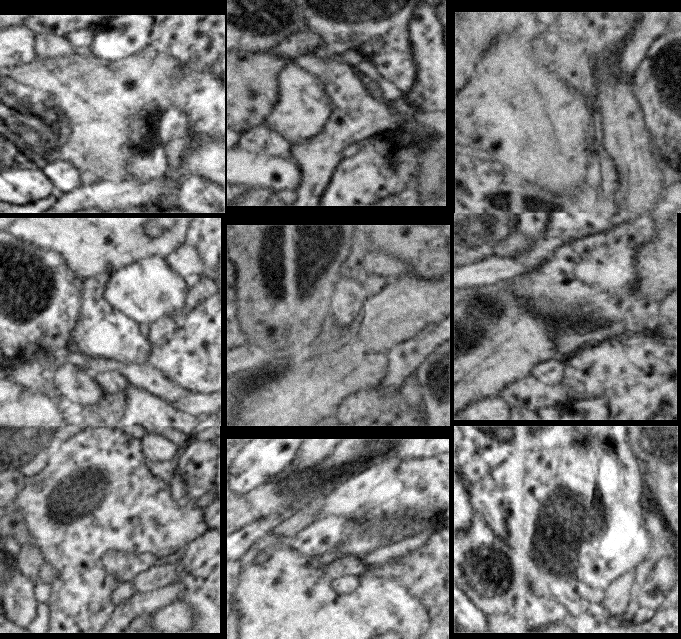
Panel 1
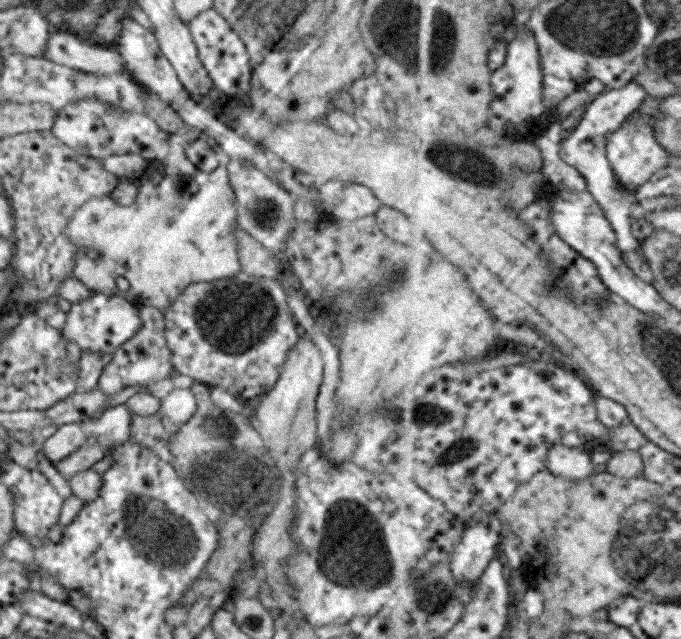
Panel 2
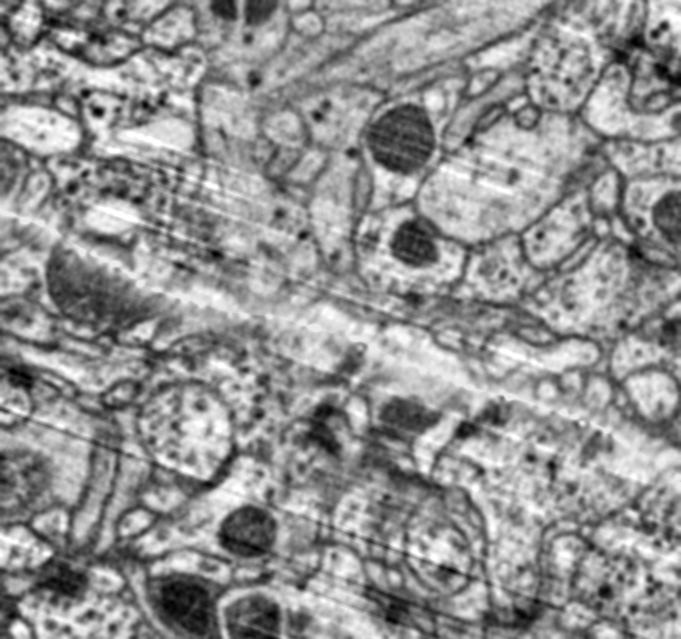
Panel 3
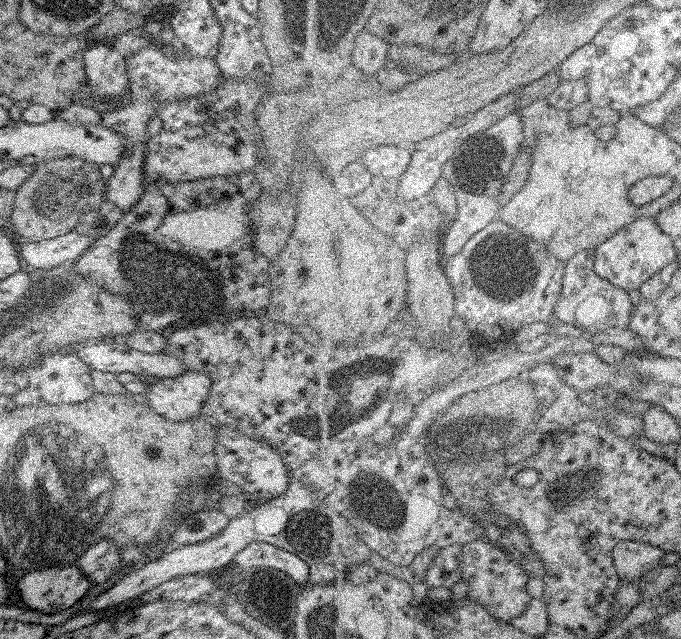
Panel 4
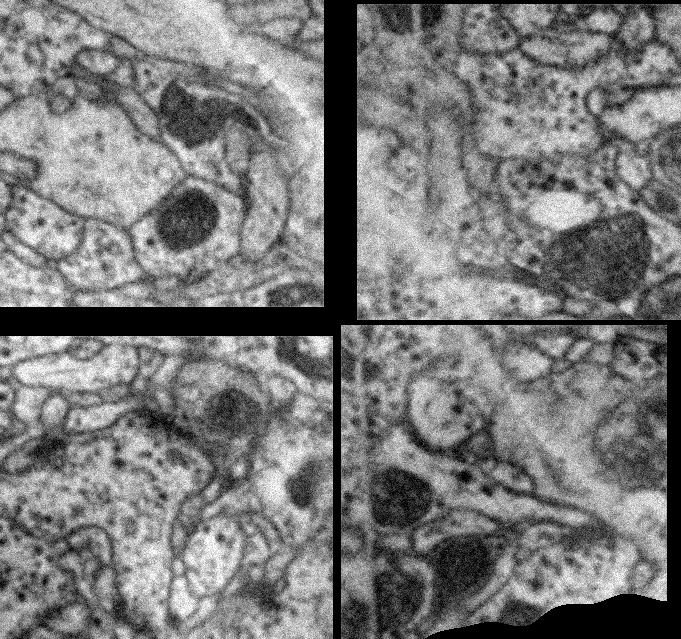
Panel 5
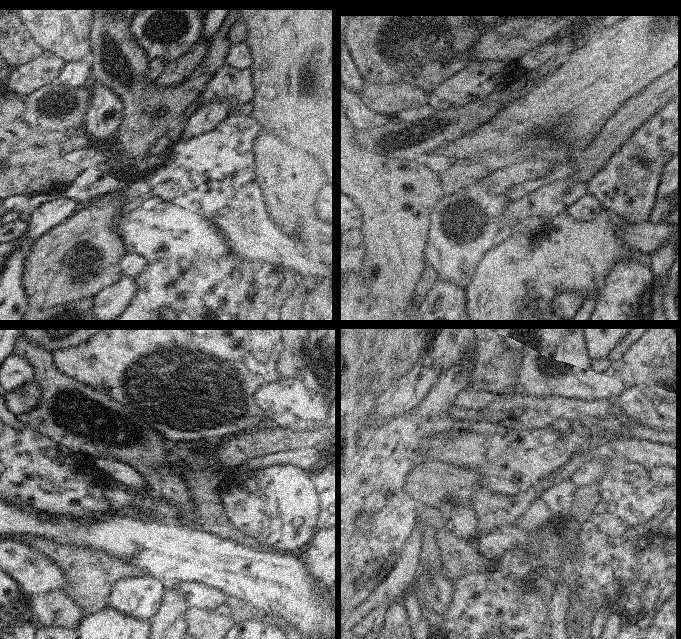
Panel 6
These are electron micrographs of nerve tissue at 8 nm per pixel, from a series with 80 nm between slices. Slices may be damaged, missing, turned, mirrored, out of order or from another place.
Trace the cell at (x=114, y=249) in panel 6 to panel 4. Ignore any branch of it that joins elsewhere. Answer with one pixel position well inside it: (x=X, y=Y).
(x=45, y=207)

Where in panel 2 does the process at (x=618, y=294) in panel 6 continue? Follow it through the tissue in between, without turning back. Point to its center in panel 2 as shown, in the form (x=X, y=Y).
(x=97, y=326)

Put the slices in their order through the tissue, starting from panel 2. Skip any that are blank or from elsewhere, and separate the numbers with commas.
2, 1, 4, 5, 3, 6

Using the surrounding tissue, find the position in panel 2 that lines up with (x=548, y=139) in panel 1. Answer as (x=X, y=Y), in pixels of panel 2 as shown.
(x=382, y=344)

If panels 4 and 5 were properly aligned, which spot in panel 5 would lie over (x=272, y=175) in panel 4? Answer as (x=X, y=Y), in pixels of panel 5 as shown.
(x=485, y=159)

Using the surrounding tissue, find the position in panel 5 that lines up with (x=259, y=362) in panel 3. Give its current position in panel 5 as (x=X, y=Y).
(x=372, y=330)

